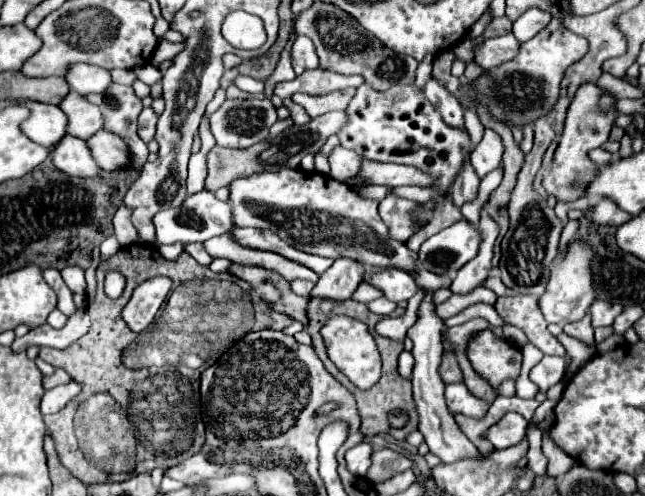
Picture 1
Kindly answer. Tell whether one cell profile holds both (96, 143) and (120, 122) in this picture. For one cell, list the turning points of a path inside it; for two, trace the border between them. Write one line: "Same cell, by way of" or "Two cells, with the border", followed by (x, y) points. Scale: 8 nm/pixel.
Two cells, with the border (104, 129), (108, 130), (109, 132), (114, 132), (115, 134), (118, 134), (129, 145), (129, 150), (132, 154), (130, 168)

